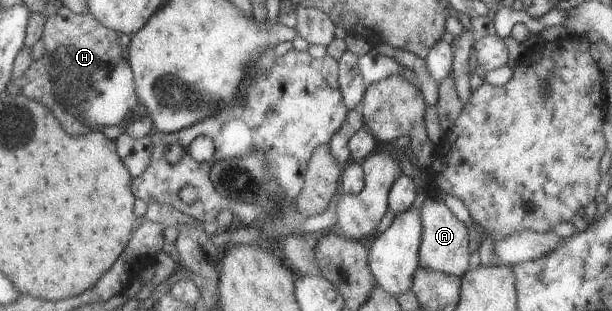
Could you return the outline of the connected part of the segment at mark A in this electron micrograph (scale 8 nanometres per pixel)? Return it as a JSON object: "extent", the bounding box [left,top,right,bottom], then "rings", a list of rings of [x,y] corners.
{"extent":[419,194,469,277],"rings":[[[426,194],[420,209],[423,233],[419,250],[420,265],[455,277],[462,277],[469,270],[469,231],[463,221],[435,195]]]}

